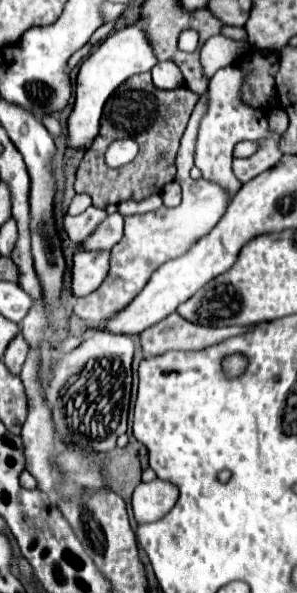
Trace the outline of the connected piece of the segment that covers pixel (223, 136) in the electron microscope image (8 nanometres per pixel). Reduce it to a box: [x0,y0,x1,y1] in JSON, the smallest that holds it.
[194,66,266,197]

